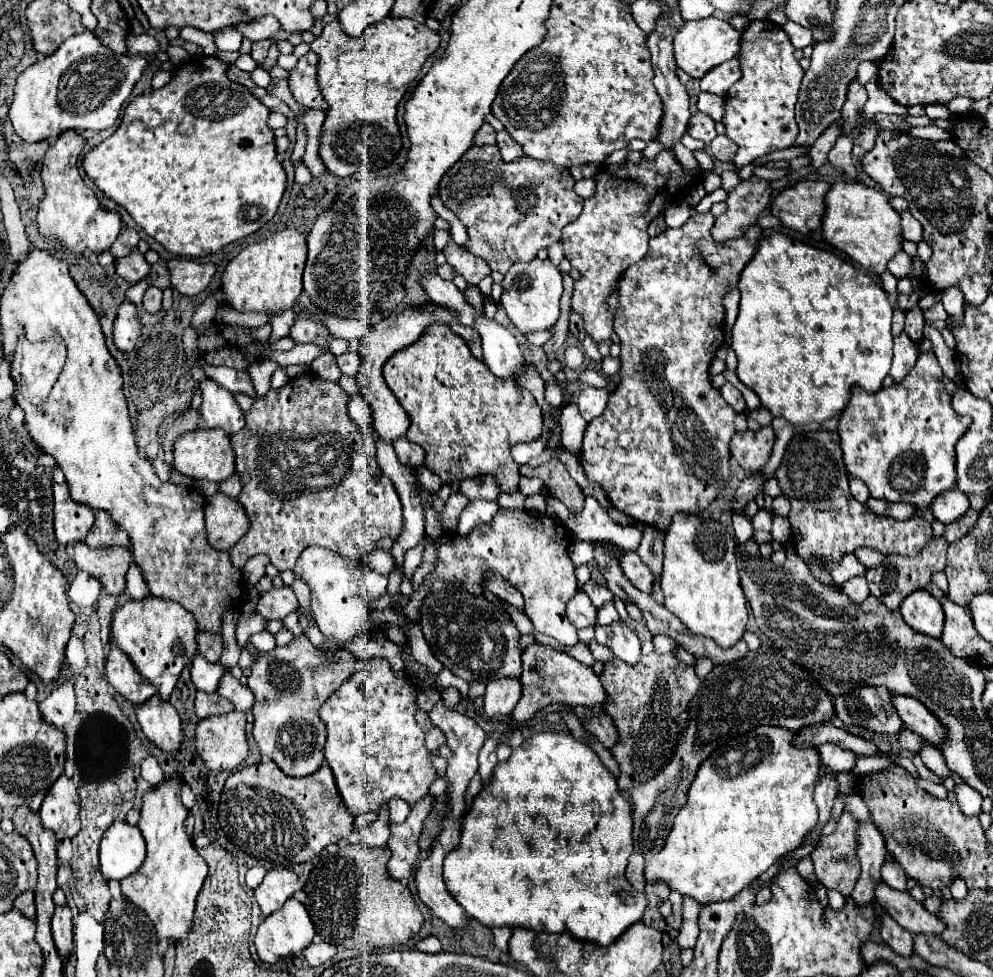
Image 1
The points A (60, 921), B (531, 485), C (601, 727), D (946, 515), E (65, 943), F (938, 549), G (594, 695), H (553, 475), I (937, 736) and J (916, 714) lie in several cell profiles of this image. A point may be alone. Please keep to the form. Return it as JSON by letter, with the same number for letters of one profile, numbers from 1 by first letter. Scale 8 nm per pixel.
{"A":1,"B":2,"C":3,"D":4,"E":1,"F":5,"G":6,"H":7,"I":8,"J":8}

